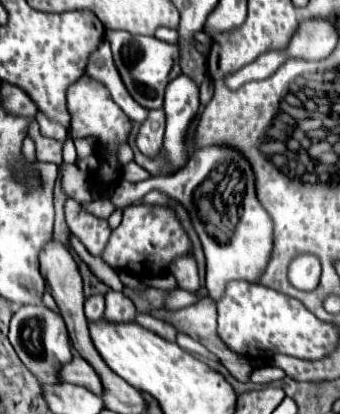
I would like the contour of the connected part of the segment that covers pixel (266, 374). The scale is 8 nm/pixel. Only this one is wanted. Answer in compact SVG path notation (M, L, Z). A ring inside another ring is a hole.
M267 365L267 367L259 367L253 371L251 375L251 381L253 383L271 383L271 381L279 381L285 377L285 371L279 369L279 367L273 367L273 365Z

